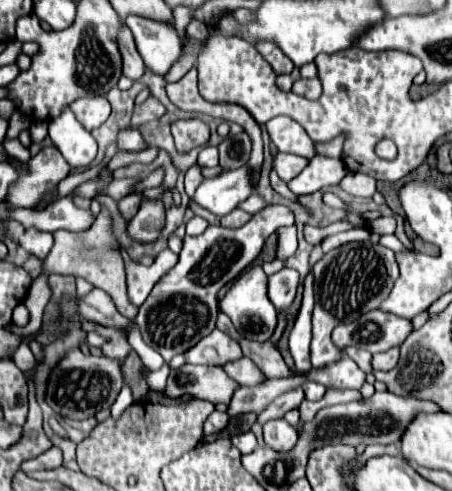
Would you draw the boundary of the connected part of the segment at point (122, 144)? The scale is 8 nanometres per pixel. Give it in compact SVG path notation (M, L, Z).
M127 127L121 129L117 135L117 145L121 151L139 151L141 147L145 147L145 139L139 133L139 129L135 127Z

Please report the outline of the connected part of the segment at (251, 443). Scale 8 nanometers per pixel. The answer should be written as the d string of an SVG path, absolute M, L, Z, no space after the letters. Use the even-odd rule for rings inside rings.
M247 431L247 433L241 433L241 435L235 435L235 437L231 437L231 441L235 443L235 447L245 455L245 453L251 453L255 447L257 447L257 439L255 439L255 435L251 433L251 431Z

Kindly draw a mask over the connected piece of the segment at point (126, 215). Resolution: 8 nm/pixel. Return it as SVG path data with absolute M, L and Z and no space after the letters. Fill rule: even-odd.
M129 195L129 197L123 197L123 199L117 203L117 207L119 207L119 211L121 211L121 217L123 217L125 221L131 221L131 219L133 219L133 215L137 213L139 203L141 203L139 195Z

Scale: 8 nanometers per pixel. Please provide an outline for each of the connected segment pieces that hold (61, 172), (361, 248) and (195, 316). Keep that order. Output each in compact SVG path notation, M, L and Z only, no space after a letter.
M55 147L41 149L27 163L11 155L7 157L13 165L27 165L27 167L17 171L17 181L9 185L3 203L9 203L11 207L35 209L45 201L47 195L51 195L49 203L57 201L57 185L61 179L69 175L69 165Z
M345 243L321 257L313 267L315 277L315 311L313 311L313 341L311 341L311 363L315 369L325 367L341 359L341 351L331 341L331 331L341 323L351 323L359 315L369 313L381 305L391 293L393 283L399 277L399 265L395 251L379 243Z
M269 205L255 213L251 221L243 227L227 229L209 225L205 233L191 237L185 235L183 249L179 253L179 263L155 285L155 293L149 293L147 301L141 305L137 323L143 333L147 345L159 351L167 363L167 369L157 369L149 373L149 389L155 393L163 393L167 377L169 377L169 361L189 351L203 337L207 337L215 329L217 319L217 293L231 279L239 277L239 273L253 263L253 259L261 253L265 239L275 233L277 227L293 225L293 213L285 205Z

